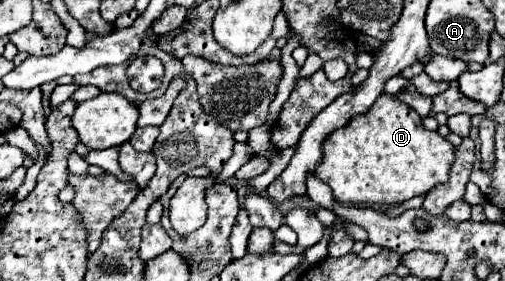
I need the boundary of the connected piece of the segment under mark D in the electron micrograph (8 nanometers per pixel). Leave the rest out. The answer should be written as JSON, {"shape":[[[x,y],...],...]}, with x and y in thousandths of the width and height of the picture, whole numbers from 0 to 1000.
{"shape":[[[754,335],[727,406],[699,413],[640,498],[640,562],[624,598],[624,626],[655,662],[675,726],[790,726],[826,690],[848,687],[855,658],[885,648],[897,562],[897,520],[869,470],[842,463],[822,391],[774,335]]]}

